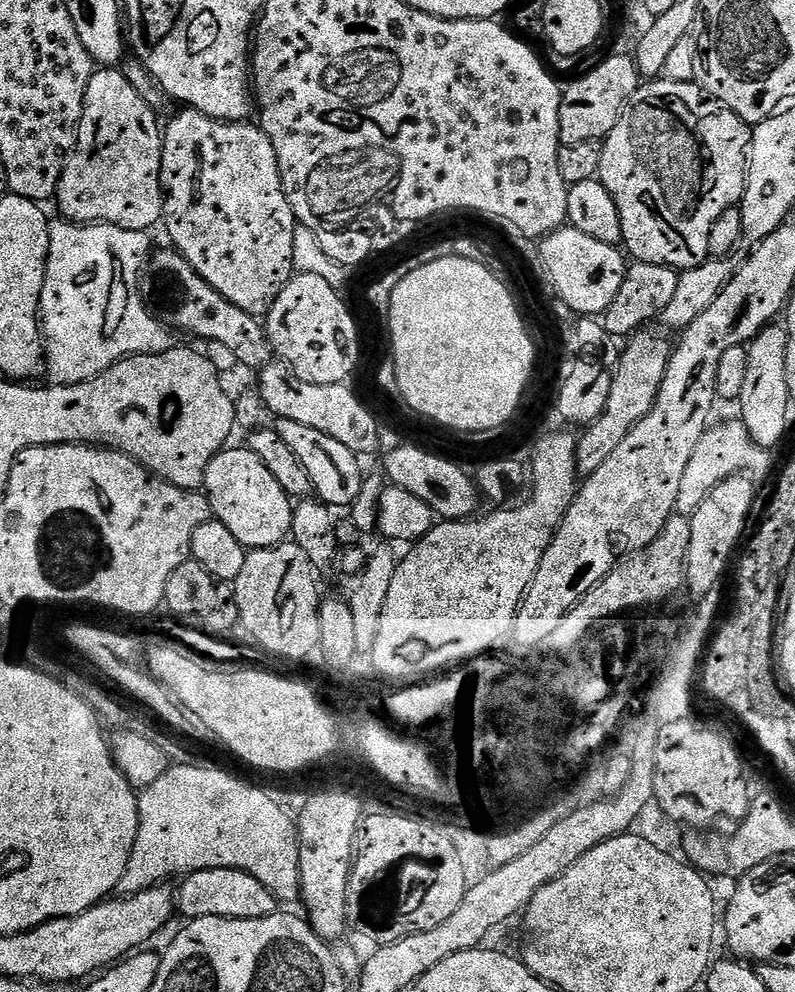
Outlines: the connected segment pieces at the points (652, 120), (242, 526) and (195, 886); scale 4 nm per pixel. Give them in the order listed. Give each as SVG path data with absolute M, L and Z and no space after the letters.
M652 78L641 83L634 95L628 99L628 103L620 112L619 120L615 123L614 129L604 138L602 143L602 163L599 166L598 178L606 186L611 197L614 198L615 205L618 206L618 214L622 218L622 234L624 235L622 244L627 255L636 262L665 264L677 270L696 268L709 259L710 230L714 227L714 222L718 222L718 218L722 218L722 214L726 214L726 210L737 207L744 196L744 187L748 177L748 150L752 143L752 128L749 124L738 114L734 114L734 110L727 108L722 101L713 100L695 82L683 84L663 78Z
M246 446L225 447L208 464L202 485L212 515L223 523L245 549L273 548L289 539L292 531L293 503L284 493L274 474L258 462Z
M211 868L201 872L193 872L191 876L183 877L184 884L178 888L178 912L189 921L201 920L217 916L227 920L257 920L273 915L277 911L276 895L258 878L246 874L237 868Z

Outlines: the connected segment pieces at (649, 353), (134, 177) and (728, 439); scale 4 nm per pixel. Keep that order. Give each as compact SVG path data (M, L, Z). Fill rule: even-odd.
M641 330L631 337L623 345L620 360L612 371L612 385L610 386L610 398L606 398L606 410L593 424L583 429L584 433L576 436L576 475L587 478L599 470L614 454L614 449L622 443L622 438L642 422L654 406L658 398L658 390L662 386L662 378L666 378L666 366L672 357L673 341L659 336L652 330Z
M104 66L93 71L84 95L82 118L76 125L76 144L65 159L62 178L54 204L60 207L65 221L73 224L109 224L122 230L148 232L161 223L164 214L164 191L160 185L162 166L162 124L156 121L153 105L144 101L144 96L134 90L123 71Z
M733 418L721 424L713 423L702 434L698 446L694 446L694 454L690 454L690 462L682 473L682 482L678 486L676 512L681 516L692 517L698 506L719 483L731 476L753 474L770 456L769 449L757 448L754 438L750 438L750 430L746 430L743 420Z

